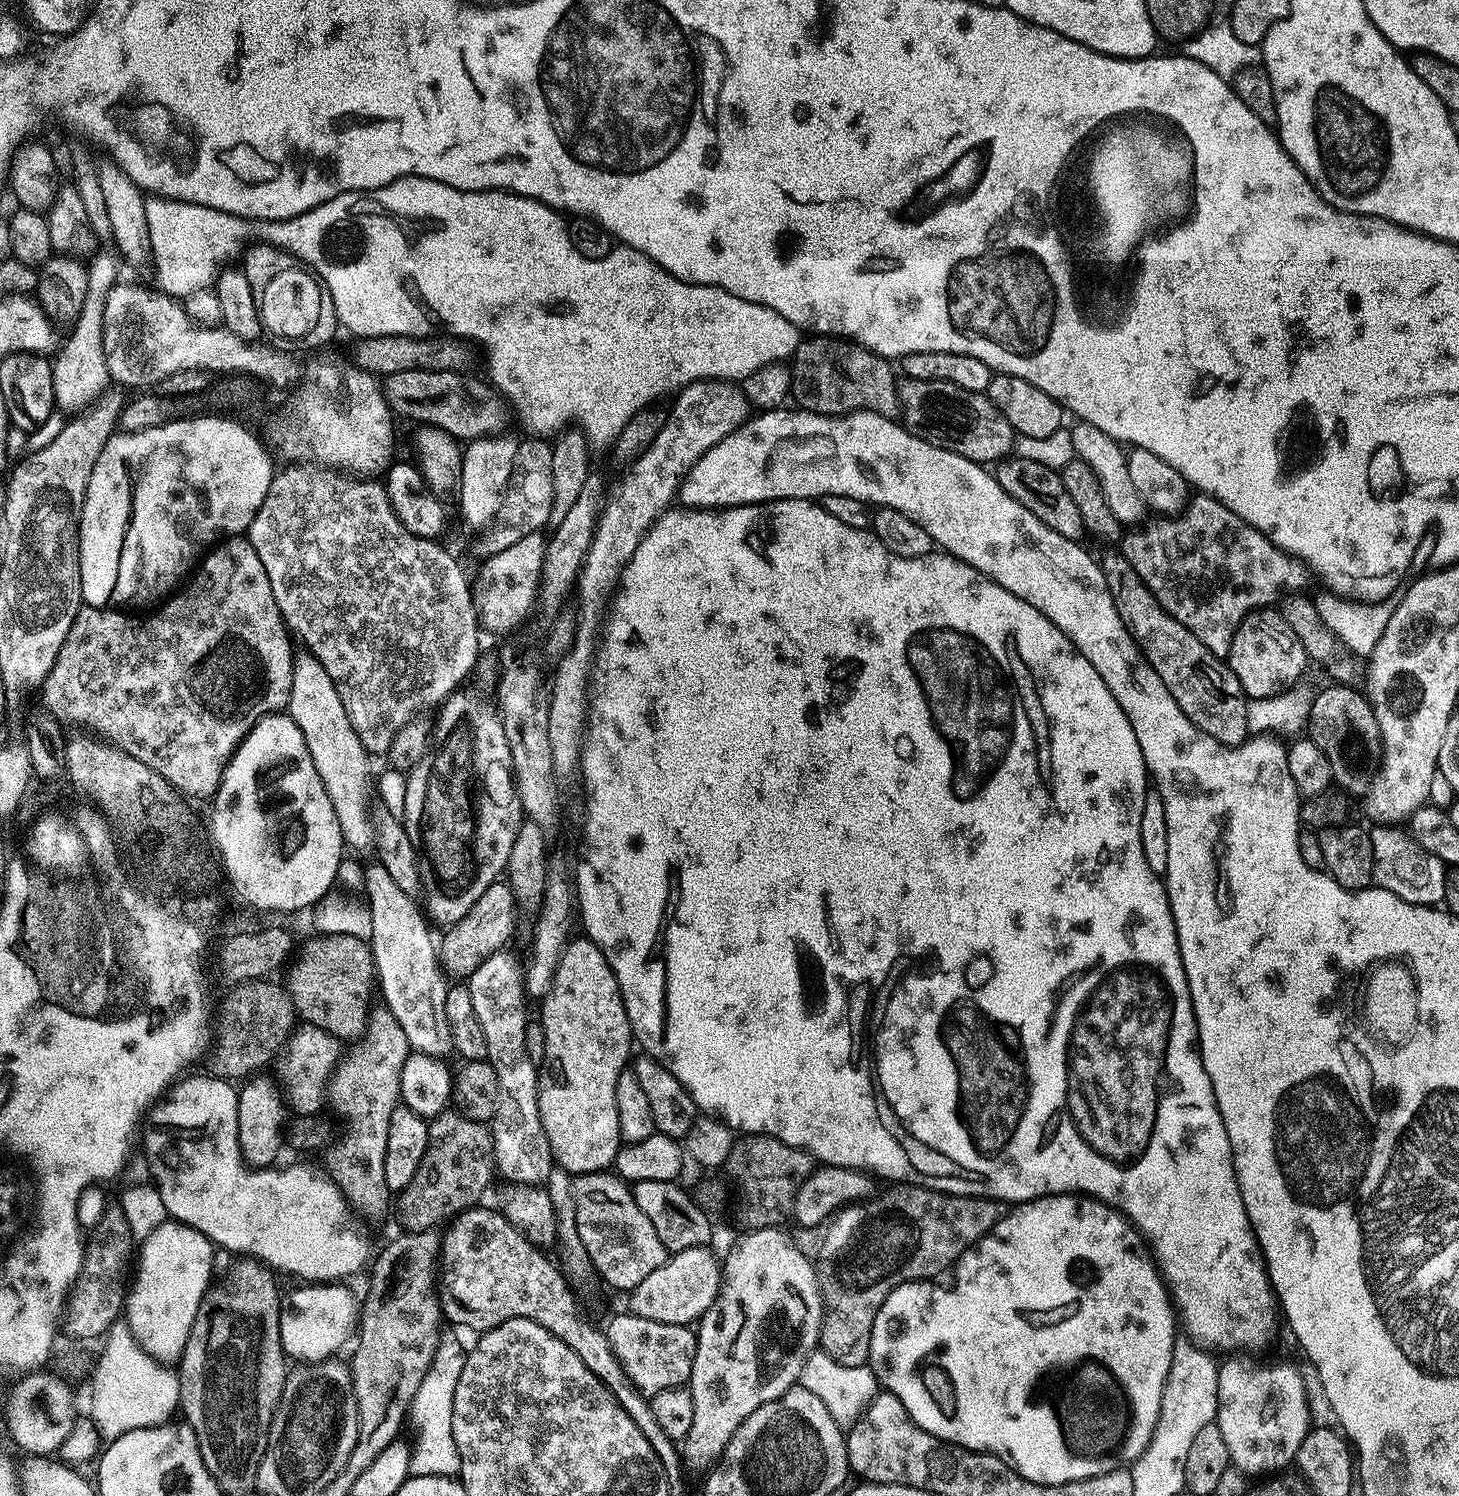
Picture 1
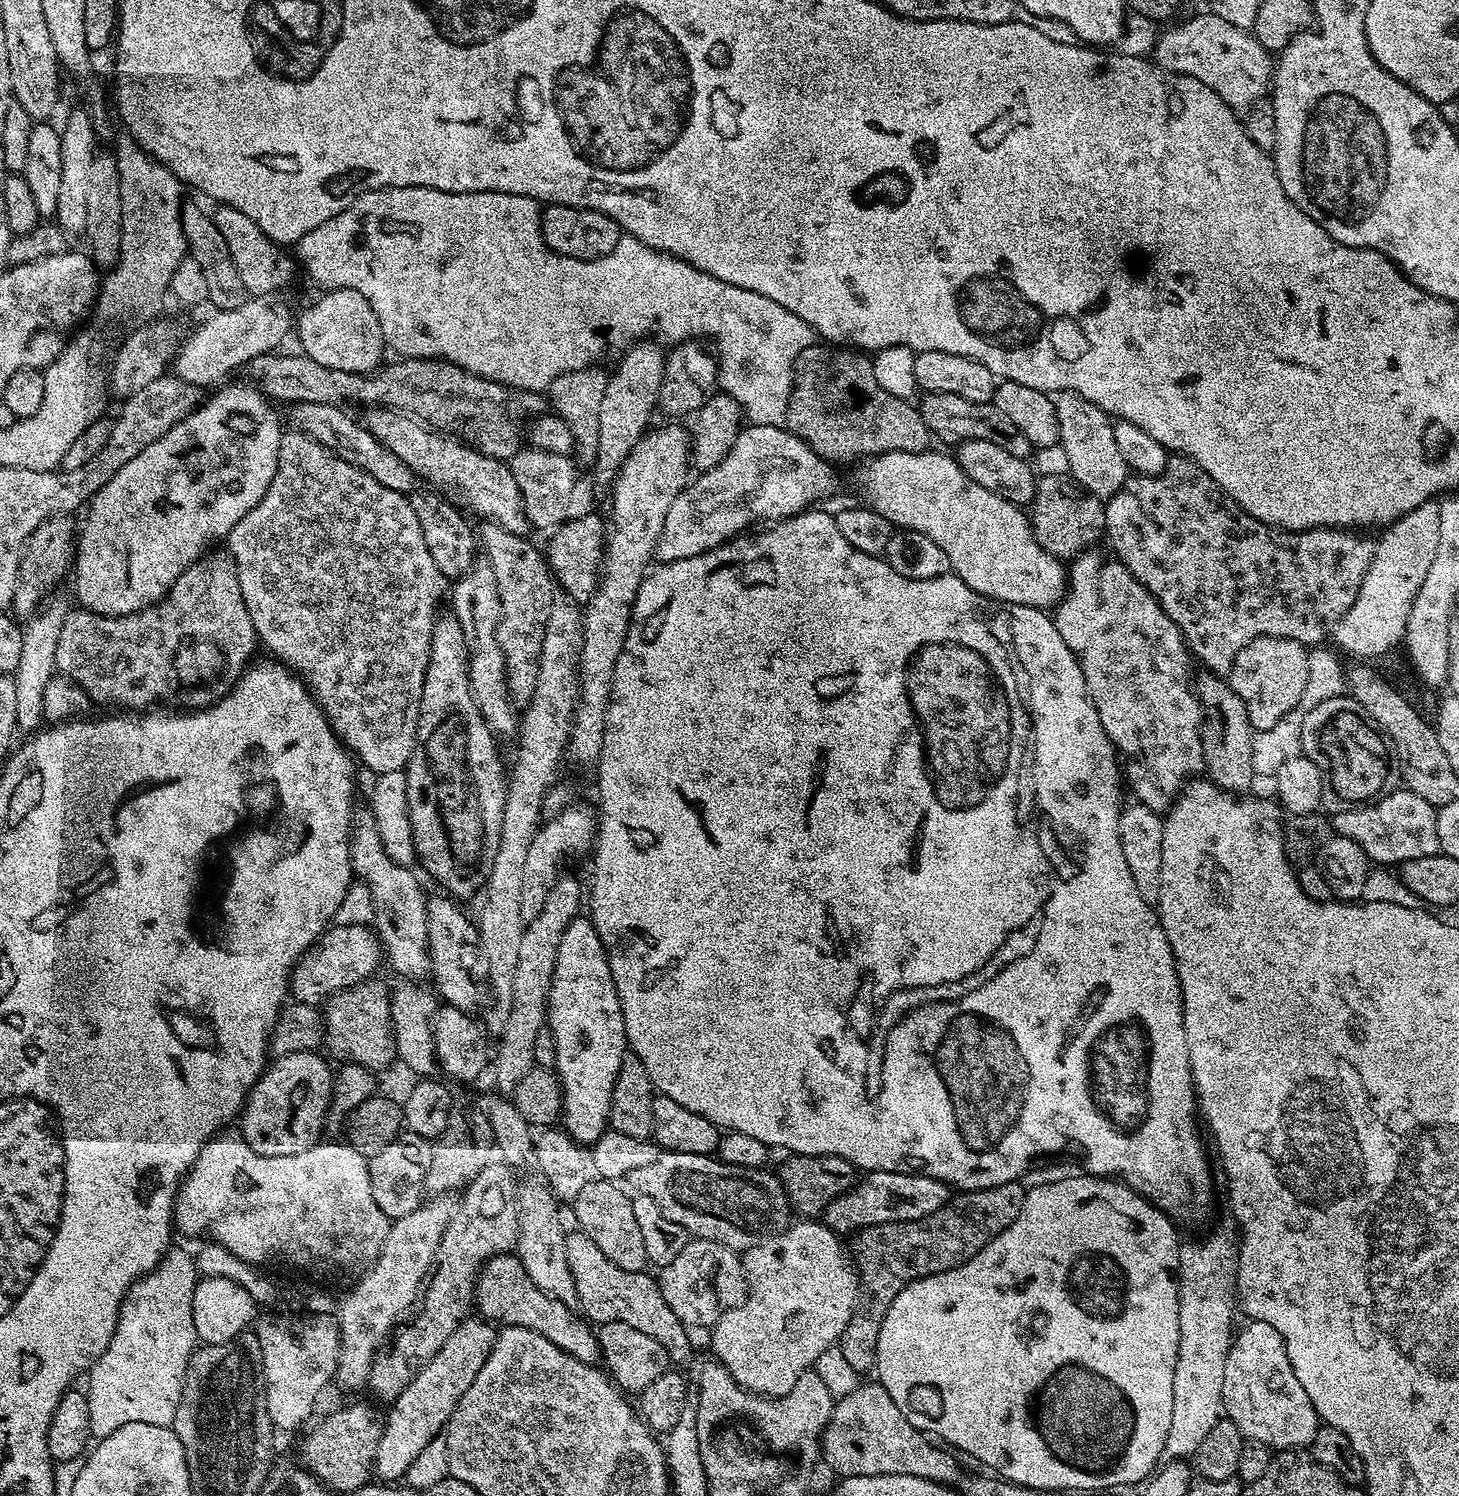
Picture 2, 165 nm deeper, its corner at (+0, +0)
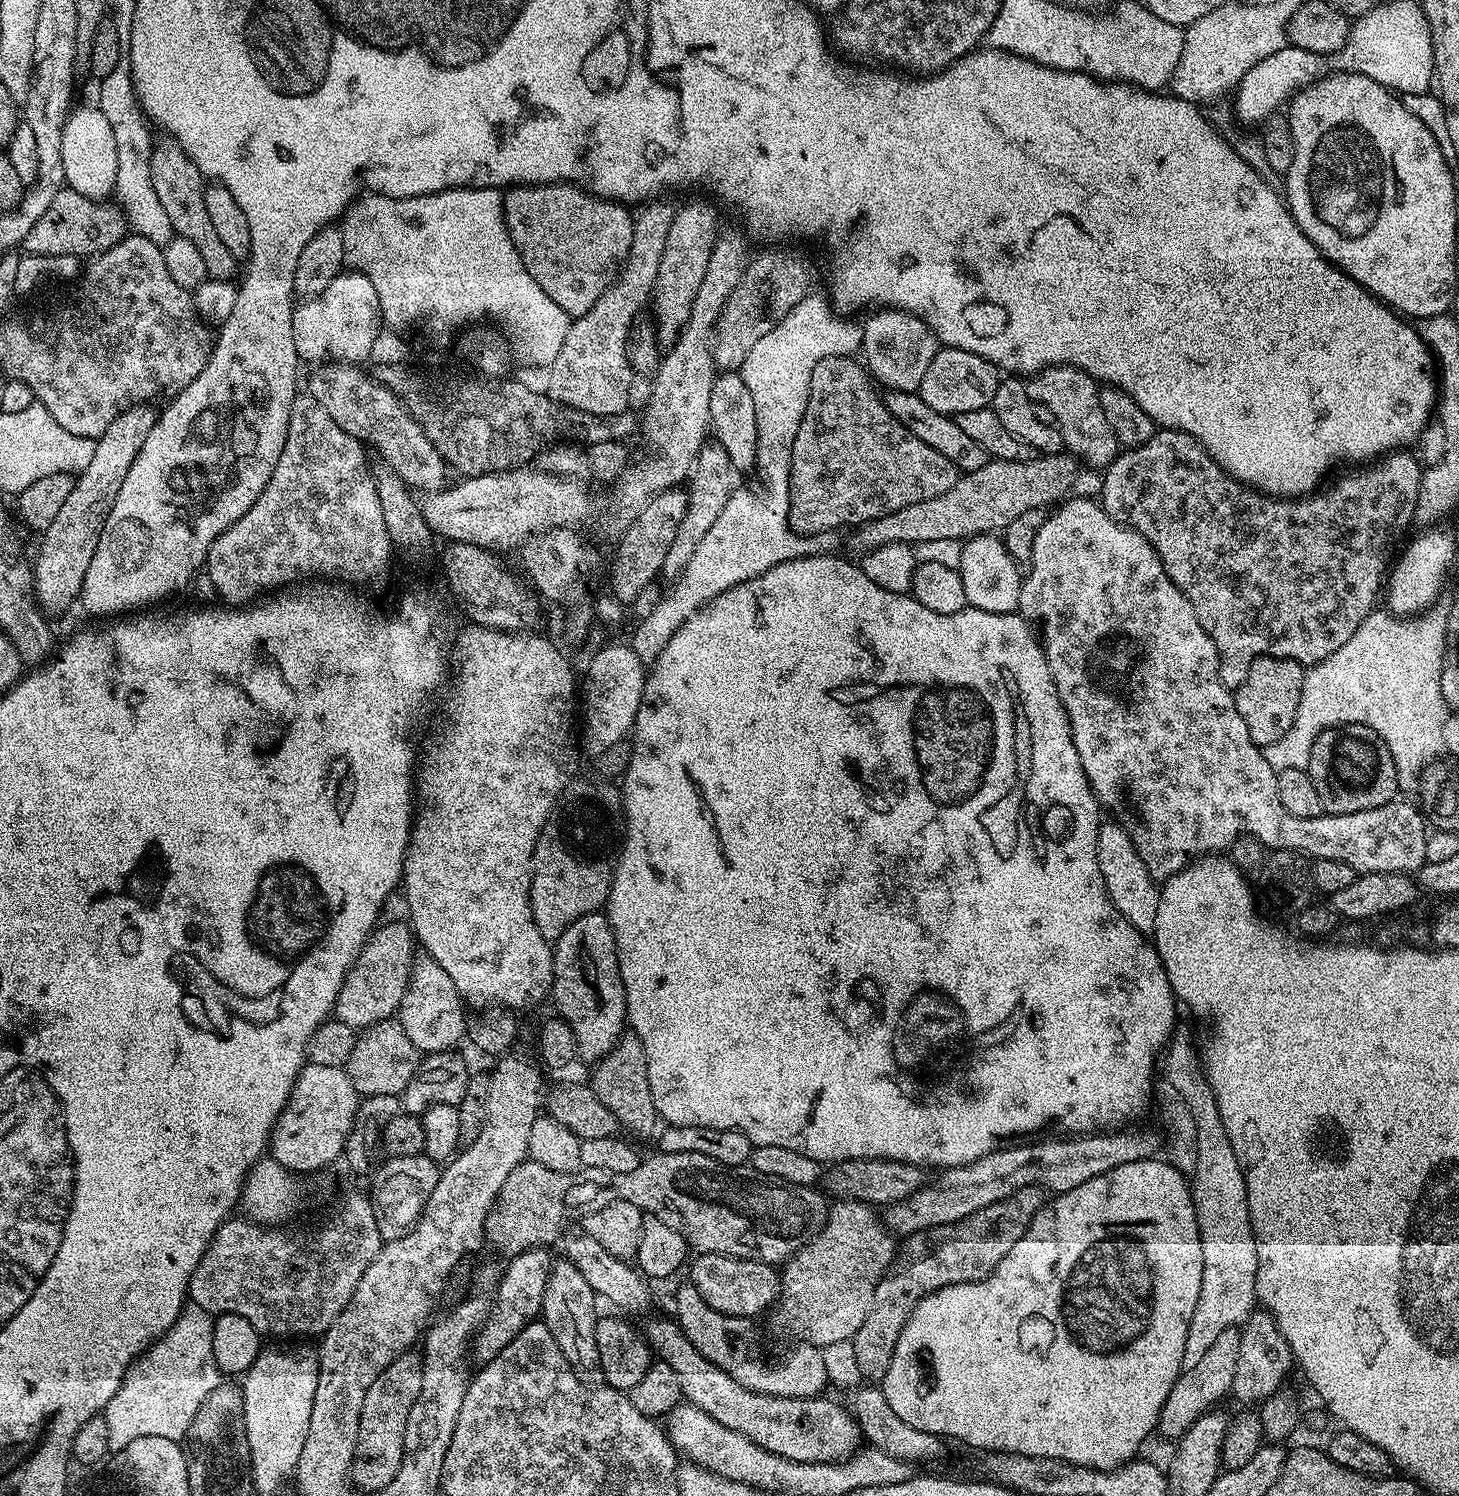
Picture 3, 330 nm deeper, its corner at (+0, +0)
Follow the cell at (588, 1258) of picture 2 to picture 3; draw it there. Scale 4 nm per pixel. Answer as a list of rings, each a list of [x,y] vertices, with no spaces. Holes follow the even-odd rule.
[[[671,1319],[656,1320],[646,1331],[650,1348],[678,1374],[680,1395],[698,1410],[710,1414],[730,1430],[750,1438],[767,1452],[796,1464],[839,1464],[856,1455],[862,1447],[862,1433],[851,1411],[831,1404],[825,1398],[767,1396],[746,1390],[714,1362],[706,1362]]]

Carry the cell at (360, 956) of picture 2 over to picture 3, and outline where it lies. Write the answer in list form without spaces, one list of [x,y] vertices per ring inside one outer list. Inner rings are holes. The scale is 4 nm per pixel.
[[[407,923],[383,924],[371,933],[359,958],[352,964],[334,1005],[335,1019],[355,1030],[363,1030],[383,1020],[391,1020],[399,1013],[400,1003],[412,977],[412,962],[418,955],[414,933]]]

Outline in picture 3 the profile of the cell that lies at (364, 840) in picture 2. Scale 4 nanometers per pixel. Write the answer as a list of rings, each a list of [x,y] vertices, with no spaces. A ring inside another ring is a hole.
[[[417,955],[412,962],[412,977],[398,1013],[400,1025],[406,1030],[406,1038],[414,1042],[417,1053],[453,1051],[457,1047],[455,1044],[466,1036],[464,1012],[466,1013],[466,1005],[460,999],[454,982],[450,982],[450,974],[446,974],[446,970],[438,966],[433,956]]]

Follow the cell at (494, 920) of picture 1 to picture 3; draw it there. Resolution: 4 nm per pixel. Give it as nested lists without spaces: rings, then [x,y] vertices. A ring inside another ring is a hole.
[[[582,776],[573,778],[556,799],[556,805],[544,823],[532,855],[532,885],[528,902],[532,906],[532,917],[542,938],[549,942],[555,942],[571,924],[578,922],[578,918],[607,905],[612,875],[616,872],[618,849],[622,843],[624,801],[621,789],[611,779]]]

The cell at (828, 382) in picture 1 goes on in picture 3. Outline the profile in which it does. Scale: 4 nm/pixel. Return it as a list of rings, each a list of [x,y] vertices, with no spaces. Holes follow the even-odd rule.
[[[827,356],[822,358],[822,362],[818,362],[818,366],[814,366],[814,370],[810,374],[810,394],[806,402],[806,410],[802,414],[802,422],[798,426],[798,434],[794,434],[794,446],[790,457],[792,465],[788,468],[789,478],[787,477],[786,480],[790,489],[788,527],[793,532],[808,536],[814,535],[816,532],[843,529],[843,524],[857,526],[866,520],[882,518],[894,511],[902,510],[906,506],[926,502],[927,499],[946,494],[957,480],[958,469],[949,460],[942,458],[942,454],[938,454],[938,450],[930,450],[930,446],[926,446],[926,442],[922,442],[922,438],[914,438],[914,434],[910,434],[910,430],[906,426],[902,426],[902,422],[898,422],[892,417],[890,410],[884,405],[881,393],[879,391],[876,393],[872,389],[874,384],[869,373],[860,364],[856,365],[854,361],[852,356]]]

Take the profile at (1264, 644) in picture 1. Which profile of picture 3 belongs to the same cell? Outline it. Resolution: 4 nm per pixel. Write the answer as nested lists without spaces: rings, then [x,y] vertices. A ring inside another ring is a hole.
[[[1259,656],[1250,662],[1246,682],[1235,689],[1234,695],[1238,714],[1242,714],[1242,722],[1246,722],[1250,738],[1260,749],[1278,742],[1278,738],[1282,738],[1282,734],[1294,726],[1294,716],[1298,714],[1298,702],[1302,698],[1305,671],[1305,665],[1277,656]]]

